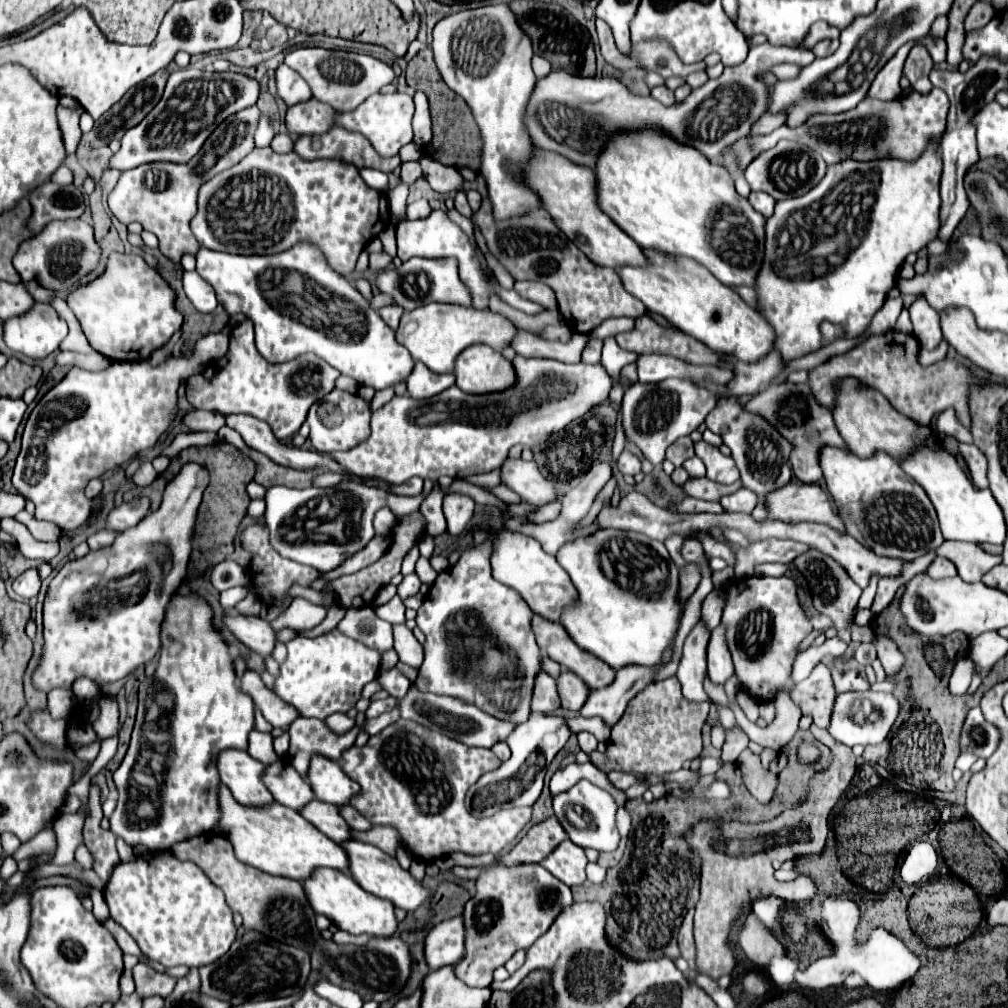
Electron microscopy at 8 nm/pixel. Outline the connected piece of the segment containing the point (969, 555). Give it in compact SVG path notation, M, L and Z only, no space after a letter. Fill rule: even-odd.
M944 542L942 548L936 550L940 556L946 556L954 562L960 570L960 578L964 582L976 582L984 572L992 570L1002 562L1000 556L992 556L976 548L974 544L958 544L958 542Z

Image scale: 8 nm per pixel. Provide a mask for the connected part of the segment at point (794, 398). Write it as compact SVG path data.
M784 382L780 386L772 384L764 390L764 394L762 392L756 394L744 408L758 412L760 416L766 416L766 420L774 424L778 432L782 432L782 436L786 436L786 440L794 444L794 452L790 454L790 464L796 478L802 482L812 484L824 478L820 468L820 450L824 446L834 446L842 450L848 448L836 428L832 414L826 412L826 408L818 408L818 404L810 400L810 388L806 388L806 384L790 384L790 382Z

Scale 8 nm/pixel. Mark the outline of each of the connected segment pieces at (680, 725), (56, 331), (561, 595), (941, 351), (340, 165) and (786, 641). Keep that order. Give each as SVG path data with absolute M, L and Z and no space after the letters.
M678 678L650 684L630 700L622 720L612 728L612 736L608 740L608 758L612 762L606 762L597 750L589 758L604 772L622 770L650 776L680 770L684 762L694 760L702 752L700 730L708 718L708 708L710 704L686 704Z
M36 302L26 316L4 322L4 342L10 350L30 358L46 358L66 338L66 320L50 304Z
M506 532L506 536L502 536L498 544L494 544L492 576L498 582L514 588L528 602L534 614L550 622L560 622L564 606L574 606L578 602L578 592L570 576L564 572L564 568L556 562L554 556L542 550L542 546L534 538L510 536L510 532Z
M943 339L939 346L932 351L921 349L918 356L919 362L922 366L929 366L939 360L944 359L946 357L947 350L948 343L945 339Z
M254 148L236 166L220 172L200 188L198 214L192 218L190 228L200 246L228 254L276 254L300 240L310 240L322 248L336 272L350 278L366 242L378 236L388 224L386 196L382 204L382 192L372 190L352 164L340 160L304 160L296 152L276 154L272 148Z
M750 576L734 580L726 588L722 624L726 626L726 644L744 692L758 702L772 702L778 692L790 694L794 690L796 682L792 680L792 664L798 646L812 632L812 624L800 608L794 580L786 576Z

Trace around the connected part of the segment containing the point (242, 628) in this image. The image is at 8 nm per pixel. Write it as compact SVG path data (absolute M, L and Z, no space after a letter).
M224 610L222 624L232 632L238 642L242 642L246 648L260 654L262 658L272 654L276 638L266 620L258 616L244 616L236 610Z

